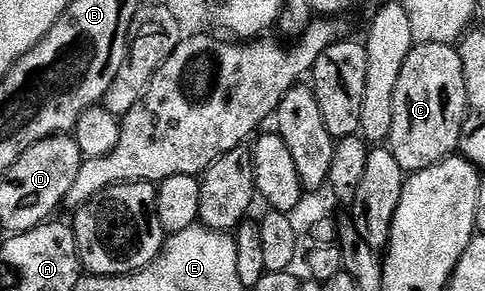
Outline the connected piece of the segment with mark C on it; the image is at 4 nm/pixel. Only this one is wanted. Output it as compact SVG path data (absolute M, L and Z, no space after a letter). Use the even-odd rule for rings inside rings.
M414 45L413 51L399 72L399 85L395 88L395 120L391 120L391 136L387 148L399 160L399 168L406 172L426 170L450 157L461 145L461 130L465 126L465 115L469 113L469 93L463 76L463 60L452 45Z

